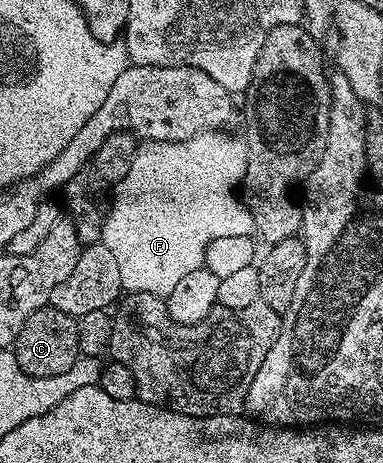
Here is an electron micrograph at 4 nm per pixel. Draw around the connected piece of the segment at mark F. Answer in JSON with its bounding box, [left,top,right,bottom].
[102,133,254,297]

